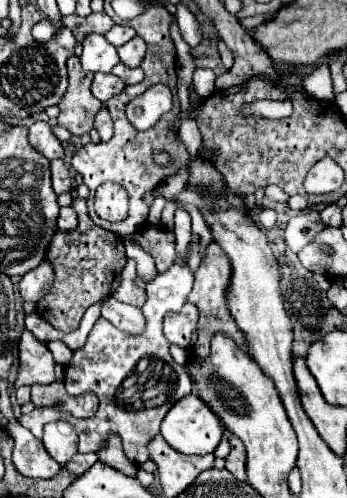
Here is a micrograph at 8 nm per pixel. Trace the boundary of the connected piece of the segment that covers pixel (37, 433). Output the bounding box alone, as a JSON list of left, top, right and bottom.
[19,408,69,438]

